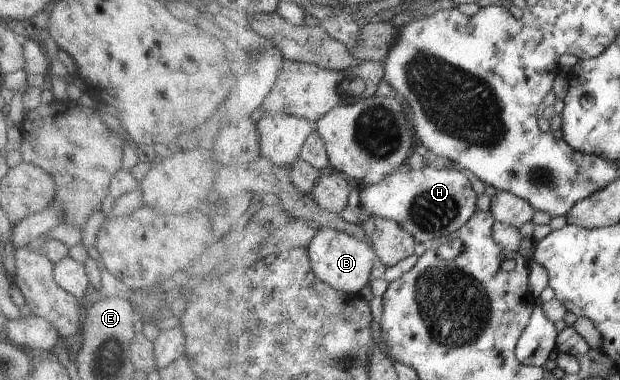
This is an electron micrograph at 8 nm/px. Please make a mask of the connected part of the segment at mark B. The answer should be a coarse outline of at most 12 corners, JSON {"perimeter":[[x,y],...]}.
{"perimeter":[[318,229],[307,249],[316,277],[352,296],[369,284],[368,240]]}

